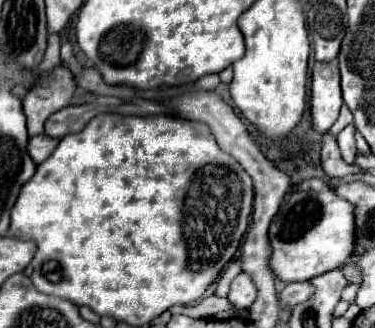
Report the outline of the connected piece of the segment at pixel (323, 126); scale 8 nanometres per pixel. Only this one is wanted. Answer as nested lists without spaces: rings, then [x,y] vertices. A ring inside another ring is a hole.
[[[315,62],[313,82],[311,82],[311,116],[313,128],[317,132],[329,132],[339,116],[341,108],[341,86],[339,86],[339,66],[331,62]]]

